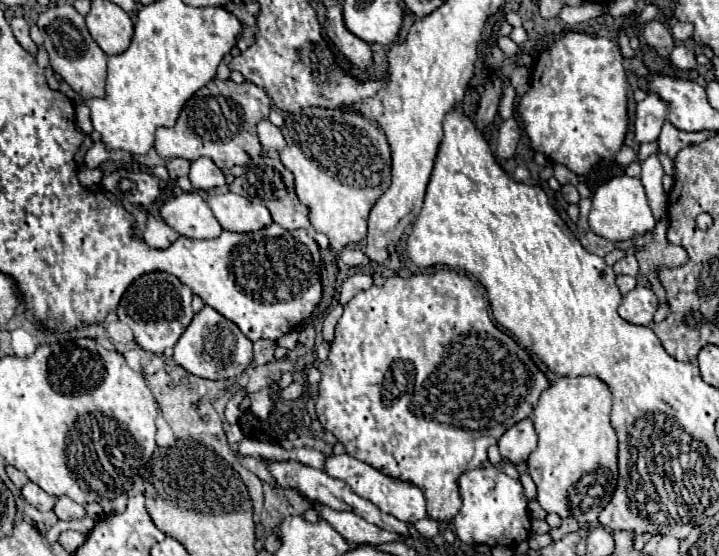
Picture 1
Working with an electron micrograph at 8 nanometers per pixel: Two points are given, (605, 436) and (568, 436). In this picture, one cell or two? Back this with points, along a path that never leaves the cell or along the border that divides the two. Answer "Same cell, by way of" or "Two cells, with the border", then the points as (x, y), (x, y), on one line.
Same cell, by way of (603, 435)

